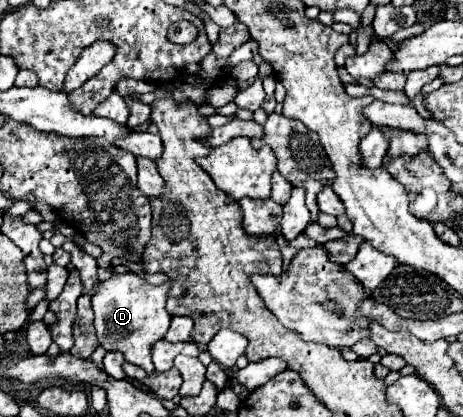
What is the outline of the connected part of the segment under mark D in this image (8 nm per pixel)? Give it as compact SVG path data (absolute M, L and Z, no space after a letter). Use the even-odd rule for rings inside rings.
M127 270L125 274L113 274L109 280L101 282L97 294L93 294L91 298L99 344L105 350L123 352L127 362L141 366L145 372L153 372L153 344L165 336L173 318L165 308L171 284L173 280L169 278L161 286L153 286L145 280L145 276L135 274L131 270Z

